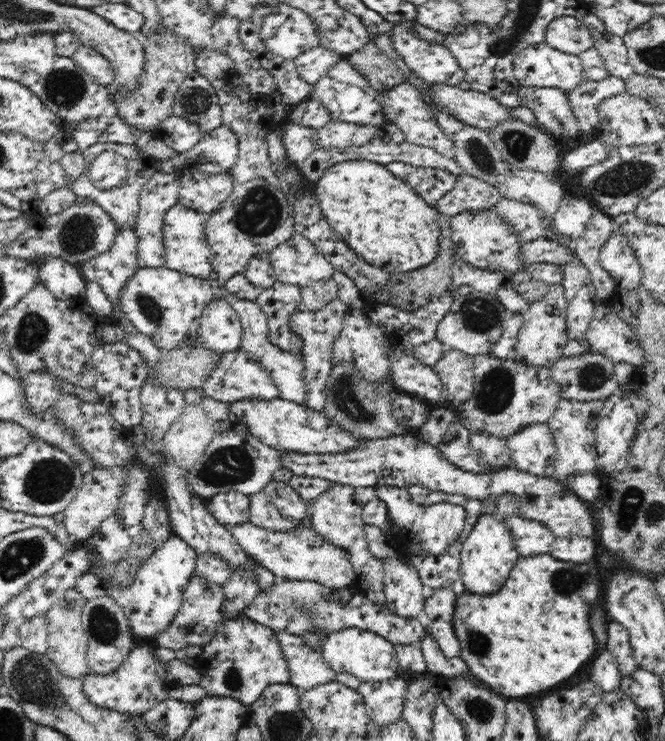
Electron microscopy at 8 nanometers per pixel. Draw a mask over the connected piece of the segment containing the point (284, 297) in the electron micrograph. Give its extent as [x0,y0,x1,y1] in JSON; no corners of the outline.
[256,281,303,354]

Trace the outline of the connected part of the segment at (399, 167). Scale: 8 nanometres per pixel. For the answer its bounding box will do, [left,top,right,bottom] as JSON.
[385,162,457,206]

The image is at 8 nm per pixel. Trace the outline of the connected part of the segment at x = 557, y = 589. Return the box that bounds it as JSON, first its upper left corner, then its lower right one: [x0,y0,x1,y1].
[452,553,608,700]

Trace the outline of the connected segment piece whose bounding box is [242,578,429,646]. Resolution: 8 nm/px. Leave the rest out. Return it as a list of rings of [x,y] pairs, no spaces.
[[[278,578],[268,590],[259,592],[250,608],[242,610],[242,616],[258,624],[264,624],[274,633],[288,633],[302,637],[305,633],[332,633],[346,628],[358,628],[378,634],[396,645],[417,645],[426,638],[428,630],[418,619],[408,619],[392,613],[385,605],[372,603],[366,596],[356,593],[348,604],[329,600],[331,589],[316,582]]]

